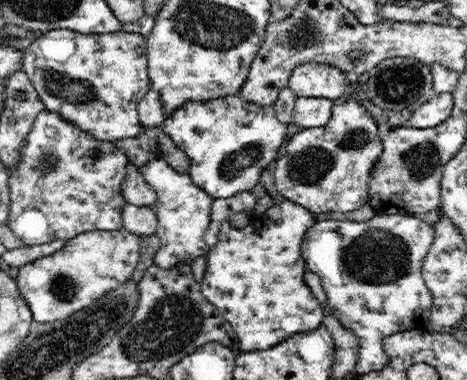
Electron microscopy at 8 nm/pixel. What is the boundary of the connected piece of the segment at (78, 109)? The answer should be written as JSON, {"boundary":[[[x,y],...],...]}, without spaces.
{"boundary":[[[55,29],[41,34],[23,51],[23,68],[47,111],[65,116],[99,142],[138,137],[144,126],[138,120],[138,104],[152,88],[148,77],[146,38],[117,31],[113,34],[80,34]]]}

